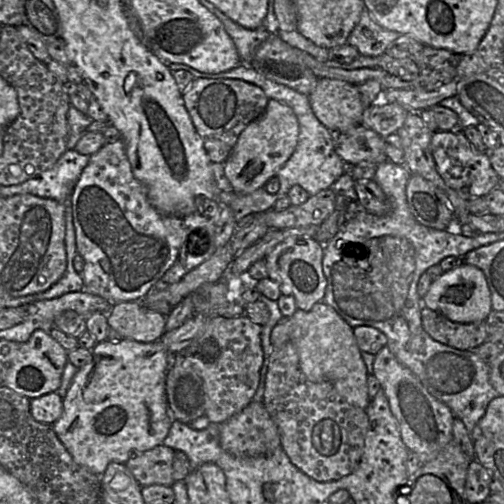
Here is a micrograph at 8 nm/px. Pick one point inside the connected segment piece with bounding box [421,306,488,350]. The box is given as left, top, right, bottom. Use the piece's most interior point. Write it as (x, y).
(468, 336)

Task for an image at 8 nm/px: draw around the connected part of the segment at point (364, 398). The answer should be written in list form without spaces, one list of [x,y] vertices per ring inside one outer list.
[[[317,302],[308,311],[297,309],[292,316],[282,317],[273,328],[270,341],[273,347],[292,343],[296,347],[301,370],[309,381],[331,383],[349,404],[366,410],[371,400],[362,351],[353,328],[331,306]]]

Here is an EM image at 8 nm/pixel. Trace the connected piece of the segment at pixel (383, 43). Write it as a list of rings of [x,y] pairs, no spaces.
[[[365,8],[346,43],[354,46],[361,55],[379,56],[399,35],[396,31],[380,26]]]

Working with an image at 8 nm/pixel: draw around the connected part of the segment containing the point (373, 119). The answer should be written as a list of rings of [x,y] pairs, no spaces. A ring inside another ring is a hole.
[[[399,103],[370,105],[363,112],[361,125],[380,135],[389,135],[401,128],[409,110]]]

